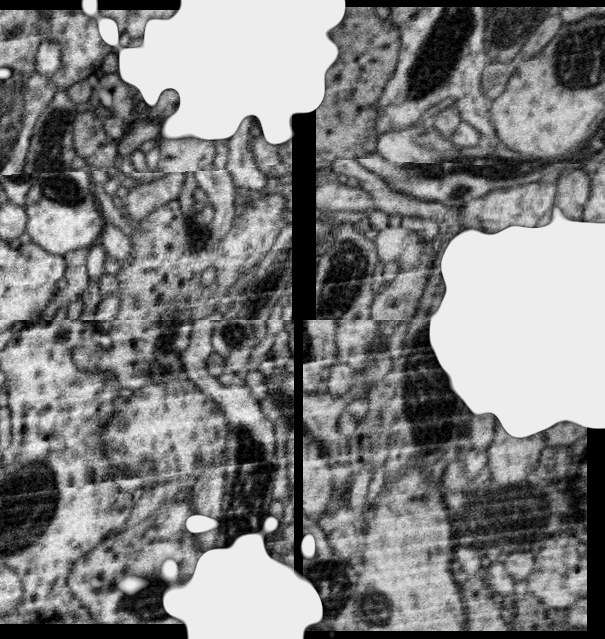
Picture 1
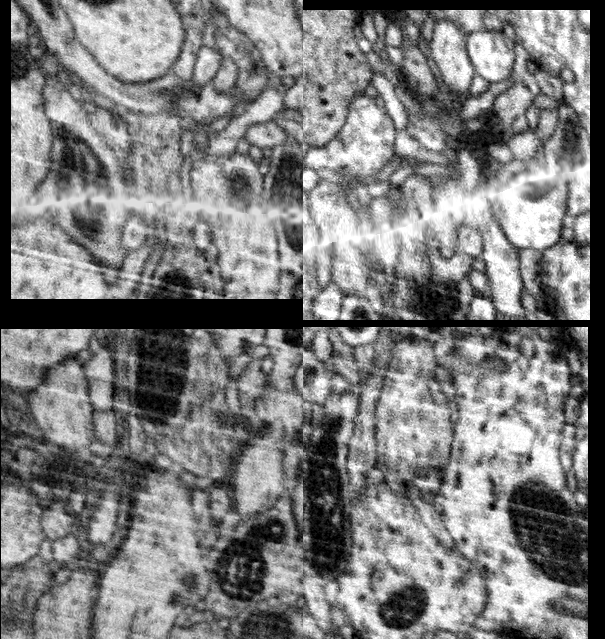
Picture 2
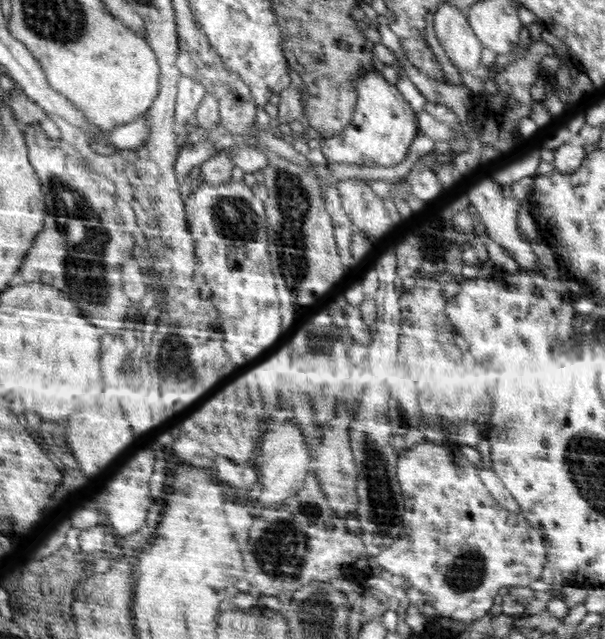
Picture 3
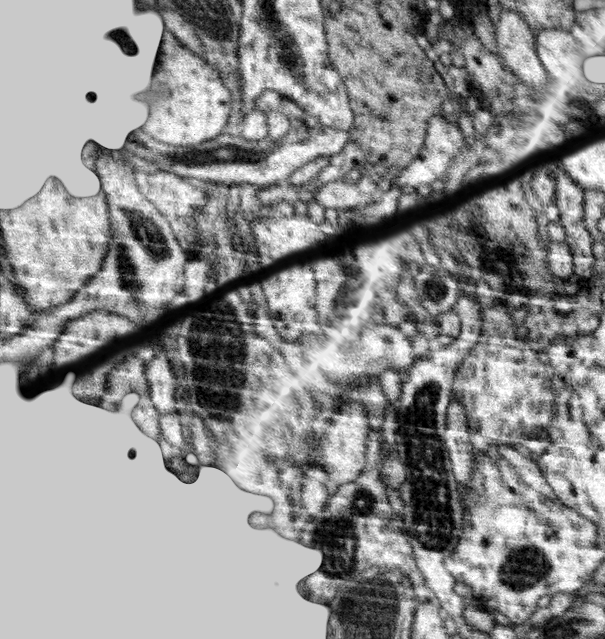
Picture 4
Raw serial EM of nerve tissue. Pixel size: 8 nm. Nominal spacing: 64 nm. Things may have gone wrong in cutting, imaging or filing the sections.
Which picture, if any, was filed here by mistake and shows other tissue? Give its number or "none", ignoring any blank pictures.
none

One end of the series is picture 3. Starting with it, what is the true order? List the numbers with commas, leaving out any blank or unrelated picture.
3, 2, 4, 1

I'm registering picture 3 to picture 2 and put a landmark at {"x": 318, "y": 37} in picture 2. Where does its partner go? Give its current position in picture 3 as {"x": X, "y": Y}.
{"x": 318, "y": 22}

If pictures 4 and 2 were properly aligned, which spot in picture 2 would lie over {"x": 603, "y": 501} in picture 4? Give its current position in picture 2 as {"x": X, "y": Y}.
{"x": 494, "y": 548}

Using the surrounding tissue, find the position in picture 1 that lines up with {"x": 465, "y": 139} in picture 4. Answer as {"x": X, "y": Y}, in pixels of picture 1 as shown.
{"x": 237, "y": 150}

